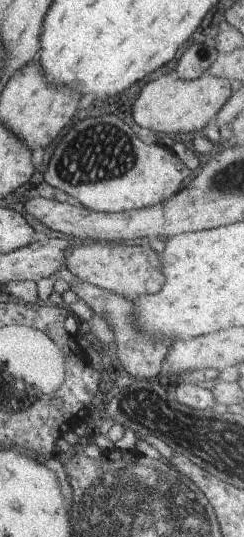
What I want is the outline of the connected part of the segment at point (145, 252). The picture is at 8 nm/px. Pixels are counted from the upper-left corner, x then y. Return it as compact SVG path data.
M96 240L89 245L82 242L79 245L74 245L70 251L66 251L65 267L80 282L86 281L131 301L138 295L155 293L156 288L162 289L164 283L164 277L158 271L157 256L147 245L130 246L126 243L101 240Z

